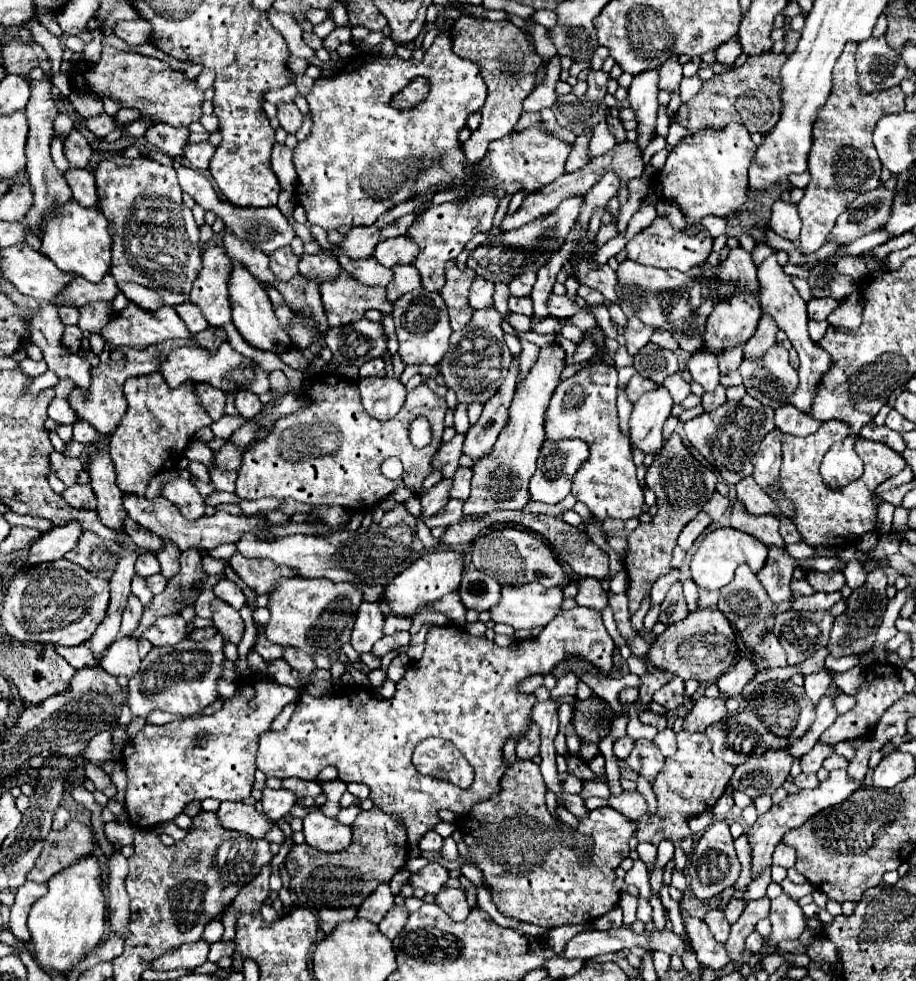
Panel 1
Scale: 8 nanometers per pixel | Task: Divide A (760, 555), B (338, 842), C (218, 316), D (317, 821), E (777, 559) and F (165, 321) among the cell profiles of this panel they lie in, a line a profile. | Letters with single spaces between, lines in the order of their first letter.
A
B D
C
E
F

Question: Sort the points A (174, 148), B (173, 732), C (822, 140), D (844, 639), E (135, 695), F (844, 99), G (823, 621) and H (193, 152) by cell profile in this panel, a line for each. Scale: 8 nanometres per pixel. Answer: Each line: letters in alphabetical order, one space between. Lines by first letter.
A
B
C F
D
E
G
H

